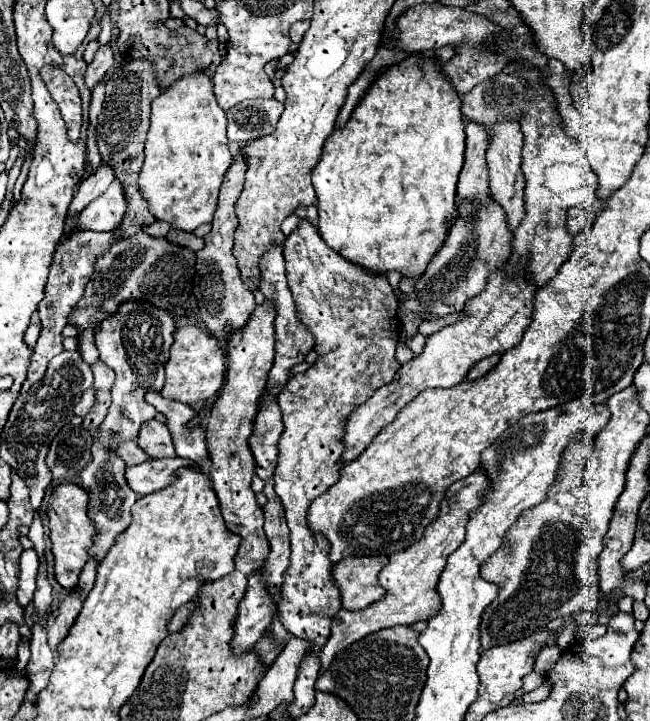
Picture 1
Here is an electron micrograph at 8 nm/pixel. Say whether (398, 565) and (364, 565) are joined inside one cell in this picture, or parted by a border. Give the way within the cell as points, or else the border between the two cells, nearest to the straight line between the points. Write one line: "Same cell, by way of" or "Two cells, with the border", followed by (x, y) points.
Two cells, with the border (341, 608), (357, 611), (366, 608), (369, 604), (380, 600), (385, 595), (385, 589), (381, 583), (381, 573), (389, 563), (389, 557)

